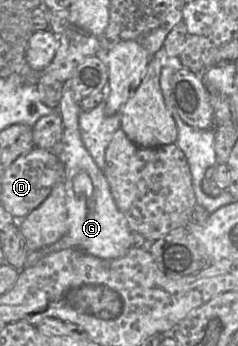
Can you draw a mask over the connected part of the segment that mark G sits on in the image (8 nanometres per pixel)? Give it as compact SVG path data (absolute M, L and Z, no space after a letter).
M64 83L59 105L63 146L58 157L64 164L63 181L66 192L68 228L60 242L42 251L47 255L63 249L75 248L101 259L120 258L134 245L147 246L147 243L137 242L136 234L131 231L124 215L114 202L104 171L95 164L86 150L79 130L80 113L80 102L76 100L74 92Z

